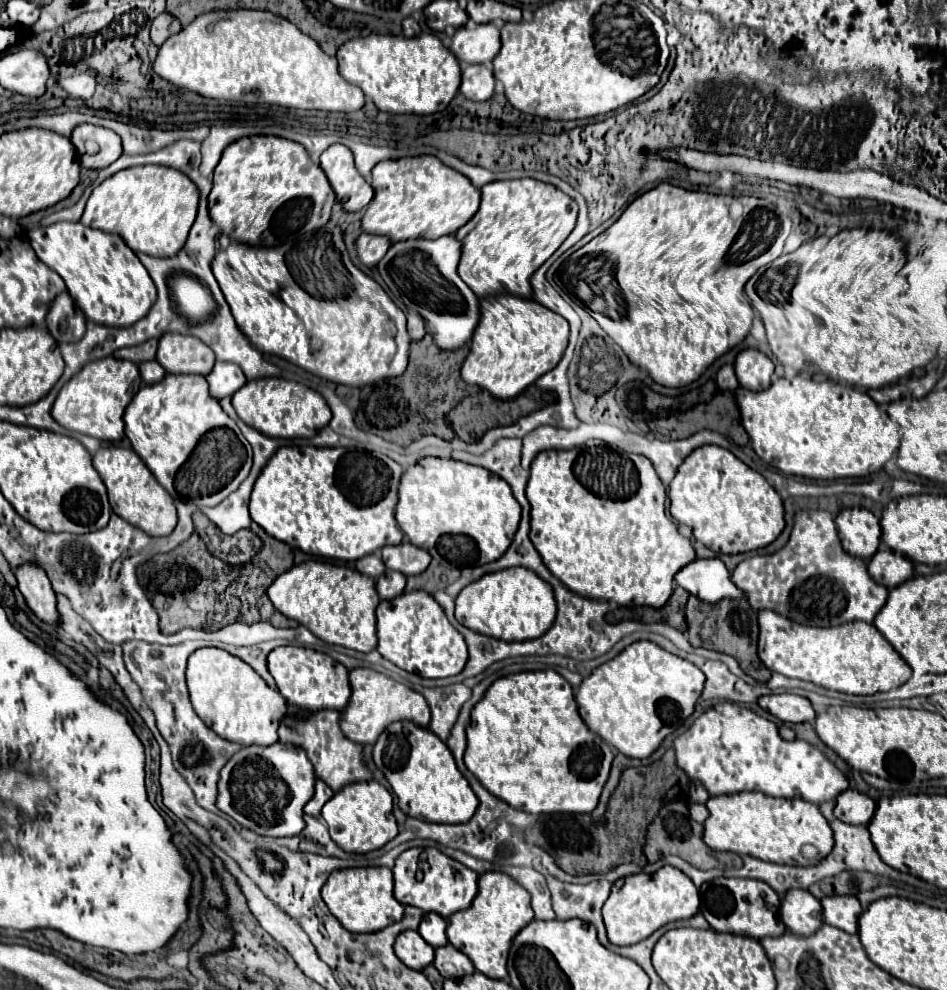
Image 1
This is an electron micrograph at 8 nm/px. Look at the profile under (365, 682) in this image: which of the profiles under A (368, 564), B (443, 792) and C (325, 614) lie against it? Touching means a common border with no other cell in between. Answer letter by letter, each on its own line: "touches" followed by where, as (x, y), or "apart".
A: apart
B: touches (399, 720)
C: apart

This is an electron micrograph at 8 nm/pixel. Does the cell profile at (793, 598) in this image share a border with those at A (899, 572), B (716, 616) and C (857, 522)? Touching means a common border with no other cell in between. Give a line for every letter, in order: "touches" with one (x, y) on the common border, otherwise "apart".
A: touches (872, 579)
B: touches (749, 604)
C: touches (841, 544)

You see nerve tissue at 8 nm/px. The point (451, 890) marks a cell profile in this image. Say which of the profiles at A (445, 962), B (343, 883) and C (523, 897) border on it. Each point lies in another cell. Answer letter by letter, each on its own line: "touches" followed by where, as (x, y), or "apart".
A: apart
B: touches (393, 890)
C: touches (471, 902)

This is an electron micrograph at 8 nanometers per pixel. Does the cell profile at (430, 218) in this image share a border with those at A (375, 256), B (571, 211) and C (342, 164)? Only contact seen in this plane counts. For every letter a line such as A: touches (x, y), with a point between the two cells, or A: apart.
A: touches (377, 235)
B: touches (473, 214)
C: touches (372, 194)

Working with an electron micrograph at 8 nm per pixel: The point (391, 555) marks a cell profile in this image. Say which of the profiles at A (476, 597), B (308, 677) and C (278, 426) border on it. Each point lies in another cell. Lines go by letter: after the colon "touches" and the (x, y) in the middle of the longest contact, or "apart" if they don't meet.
A: apart
B: apart
C: apart

